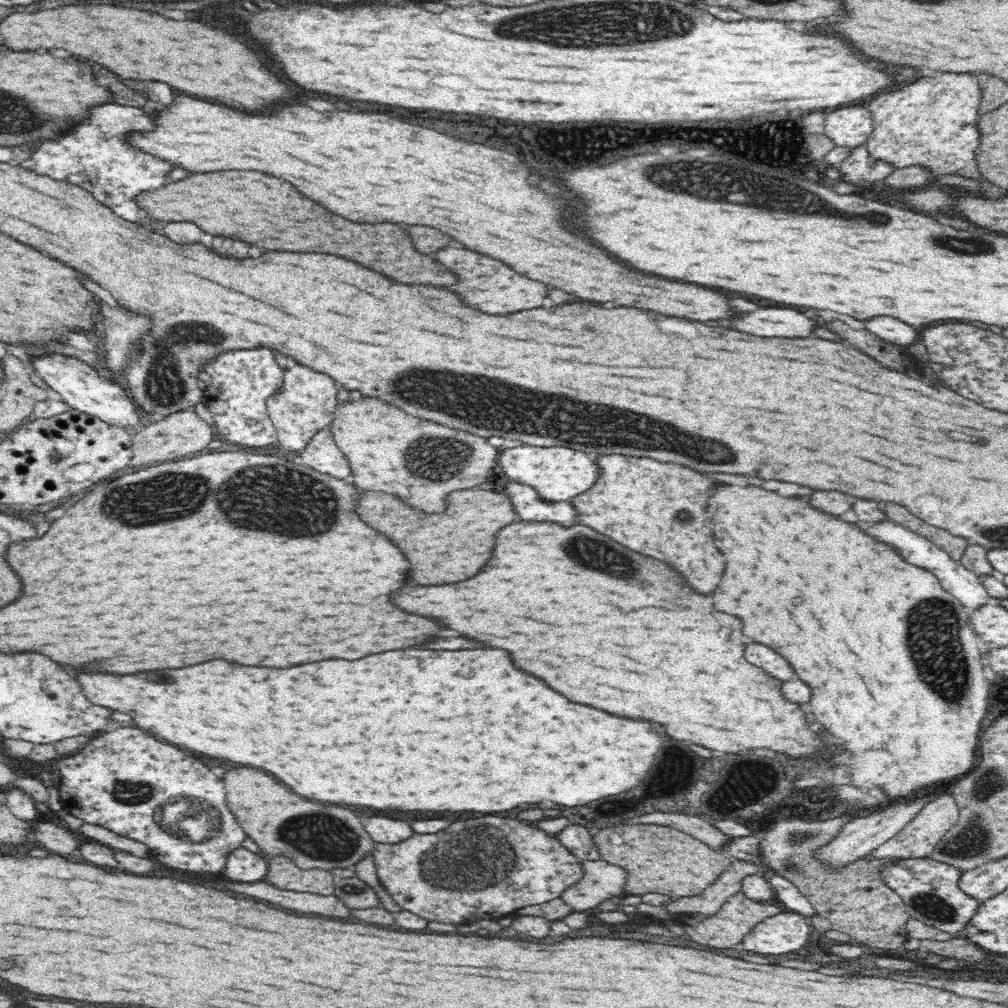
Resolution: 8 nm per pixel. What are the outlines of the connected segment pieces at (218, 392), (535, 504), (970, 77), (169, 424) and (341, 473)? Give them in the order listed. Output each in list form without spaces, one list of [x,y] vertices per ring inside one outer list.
[[[265,346],[226,350],[216,358],[204,362],[202,370],[210,375],[210,383],[203,390],[203,402],[212,414],[222,438],[250,448],[277,444],[277,433],[267,413],[266,398],[282,384],[282,368],[276,363],[275,351]]]
[[[513,481],[504,487],[503,492],[521,520],[555,522],[562,526],[572,526],[577,522],[576,509],[569,501],[544,500],[531,486]]]
[[[943,73],[918,78],[912,84],[902,84],[892,92],[865,101],[873,118],[873,130],[865,142],[869,155],[890,162],[896,168],[920,164],[930,168],[934,176],[956,172],[980,180],[980,174],[974,168],[974,150],[980,144],[976,116],[981,100],[982,89],[977,74]]]
[[[194,411],[175,412],[166,416],[162,422],[140,426],[138,430],[133,431],[133,457],[124,472],[128,472],[128,468],[152,465],[154,462],[180,458],[192,452],[202,452],[214,440],[214,436],[211,424],[204,422]]]
[[[329,427],[316,433],[308,442],[306,448],[297,452],[297,460],[302,464],[336,479],[342,480],[351,474],[347,458],[342,454],[332,439]]]

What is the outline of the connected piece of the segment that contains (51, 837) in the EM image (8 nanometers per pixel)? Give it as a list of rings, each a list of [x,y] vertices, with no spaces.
[[[49,821],[35,822],[31,830],[35,834],[35,839],[42,842],[44,848],[50,852],[72,854],[78,848],[79,841],[70,832]]]

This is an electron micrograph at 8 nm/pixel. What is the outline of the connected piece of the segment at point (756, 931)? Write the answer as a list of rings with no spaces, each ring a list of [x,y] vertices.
[[[782,912],[759,922],[740,944],[758,954],[786,954],[803,950],[810,936],[806,918],[796,912]]]

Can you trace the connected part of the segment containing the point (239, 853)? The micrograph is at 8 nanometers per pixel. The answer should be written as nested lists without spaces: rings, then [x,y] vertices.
[[[240,848],[234,850],[234,854],[230,854],[224,874],[236,882],[258,882],[266,876],[266,870],[268,864],[264,858],[248,852],[246,848]]]

